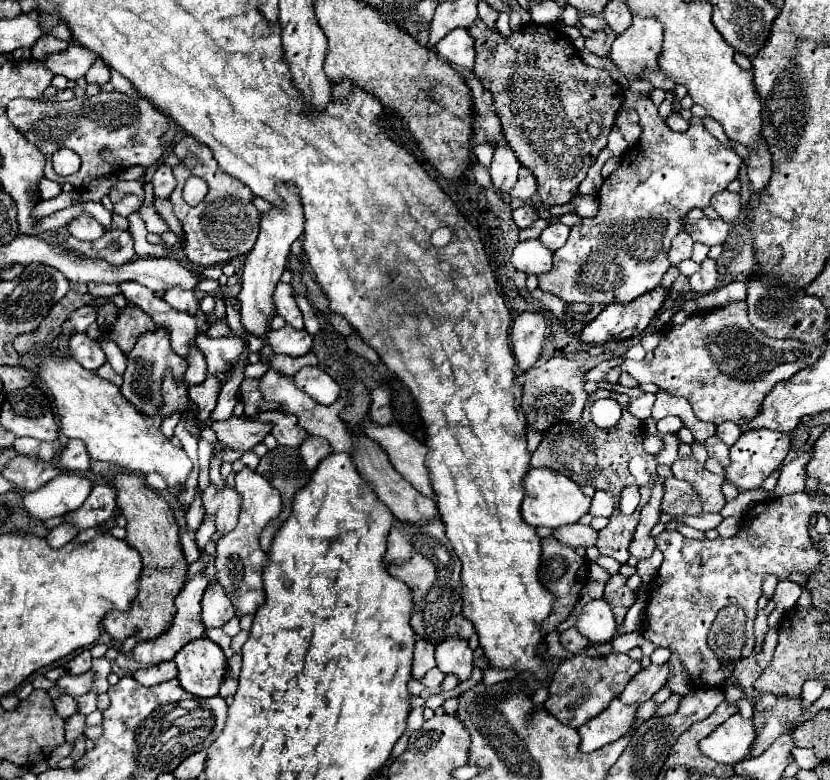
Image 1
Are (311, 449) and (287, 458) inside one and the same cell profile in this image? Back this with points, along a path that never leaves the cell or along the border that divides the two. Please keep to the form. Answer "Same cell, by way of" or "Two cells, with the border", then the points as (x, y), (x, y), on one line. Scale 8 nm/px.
Two cells, with the border (298, 448), (299, 453), (301, 454), (303, 461), (305, 462), (305, 465), (312, 472)

